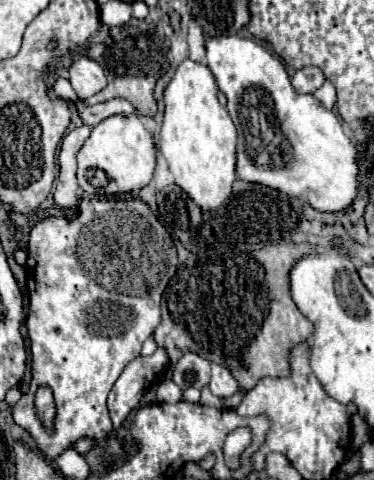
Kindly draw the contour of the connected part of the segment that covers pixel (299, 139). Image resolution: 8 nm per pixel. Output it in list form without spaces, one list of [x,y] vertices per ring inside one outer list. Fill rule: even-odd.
[[[246,36],[206,38],[206,58],[218,88],[228,98],[228,114],[238,128],[236,176],[284,192],[290,198],[300,198],[320,212],[342,212],[350,208],[358,194],[358,152],[352,138],[344,134],[338,116],[326,110],[312,94],[294,92],[282,62]]]

